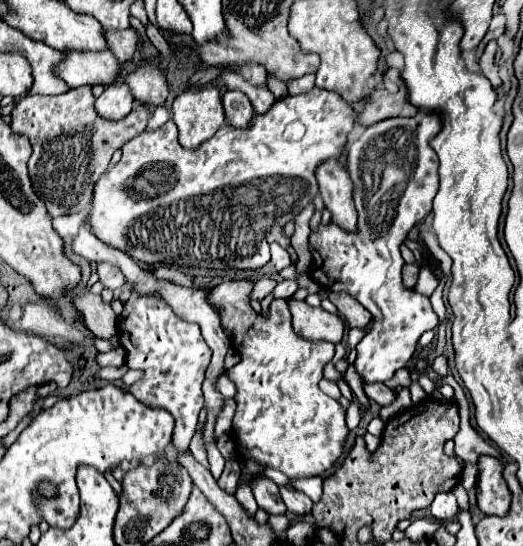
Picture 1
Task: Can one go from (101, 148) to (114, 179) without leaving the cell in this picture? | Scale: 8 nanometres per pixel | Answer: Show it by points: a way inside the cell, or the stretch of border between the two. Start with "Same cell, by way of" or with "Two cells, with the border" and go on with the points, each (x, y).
Two cells, with the border (90, 206), (94, 198), (96, 183), (109, 169)

